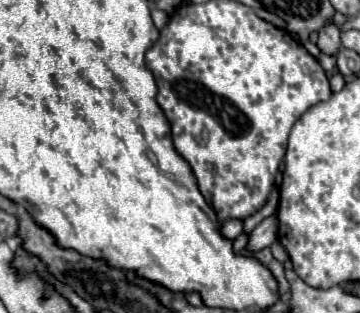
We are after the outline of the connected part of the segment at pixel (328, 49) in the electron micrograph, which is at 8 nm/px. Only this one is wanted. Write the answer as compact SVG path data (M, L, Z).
M325 25L325 27L321 27L319 39L317 39L319 49L321 49L323 53L327 53L327 55L337 53L339 47L341 47L341 37L339 37L339 35L341 35L341 33L339 33L337 25Z

